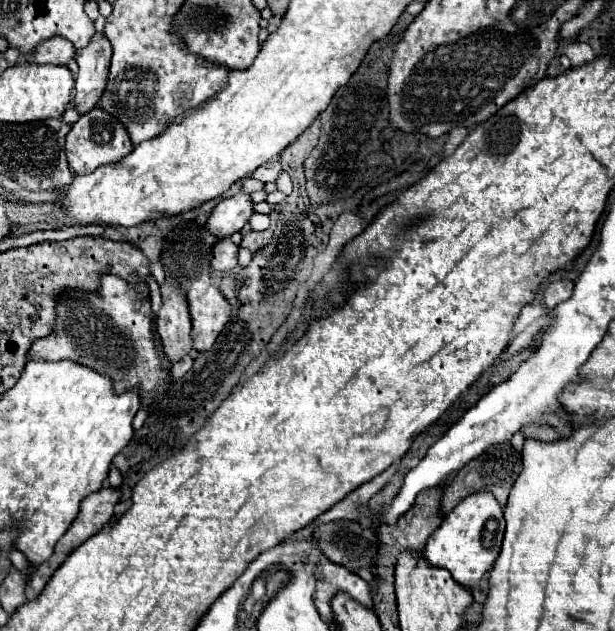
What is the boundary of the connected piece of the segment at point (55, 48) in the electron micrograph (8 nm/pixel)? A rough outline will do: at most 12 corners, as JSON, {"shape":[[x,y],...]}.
{"shape":[[62,37],[48,39],[28,59],[32,63],[68,65],[76,47]]}

